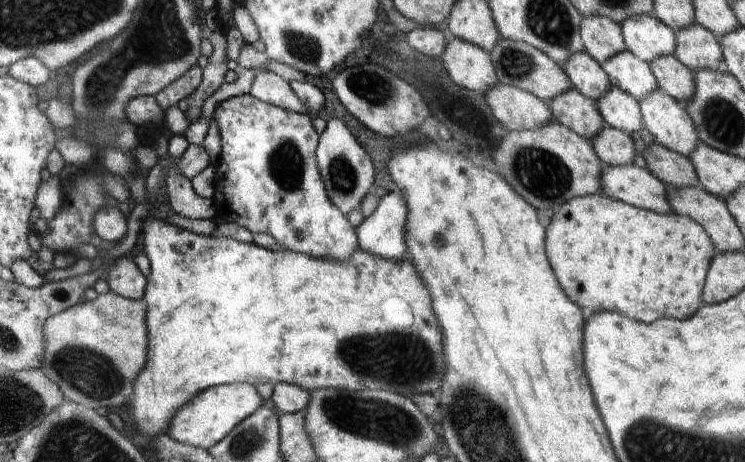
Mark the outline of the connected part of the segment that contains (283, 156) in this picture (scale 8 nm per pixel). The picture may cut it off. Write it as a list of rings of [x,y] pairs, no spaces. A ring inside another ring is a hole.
[[[244,93],[219,103],[212,119],[217,122],[221,140],[221,148],[214,153],[215,166],[212,168],[217,216],[240,224],[252,234],[270,234],[282,248],[292,252],[340,262],[350,260],[359,248],[359,237],[344,213],[330,202],[326,194],[315,157],[318,134],[314,132],[308,115],[268,104]]]

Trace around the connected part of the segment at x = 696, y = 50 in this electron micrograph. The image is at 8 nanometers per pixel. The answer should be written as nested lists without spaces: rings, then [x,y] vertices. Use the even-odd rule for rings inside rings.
[[[692,22],[690,26],[676,33],[674,56],[691,71],[702,70],[726,71],[723,48],[718,37],[704,26]]]

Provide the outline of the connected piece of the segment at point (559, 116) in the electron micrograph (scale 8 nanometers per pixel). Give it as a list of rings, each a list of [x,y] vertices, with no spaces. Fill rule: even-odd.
[[[574,86],[548,103],[555,121],[567,125],[586,140],[594,140],[594,136],[604,126],[595,101],[584,96]]]

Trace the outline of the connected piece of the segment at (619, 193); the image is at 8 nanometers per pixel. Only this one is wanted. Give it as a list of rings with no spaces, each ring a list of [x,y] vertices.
[[[635,163],[605,166],[600,182],[608,198],[660,214],[673,212],[668,204],[667,185],[655,173]]]

